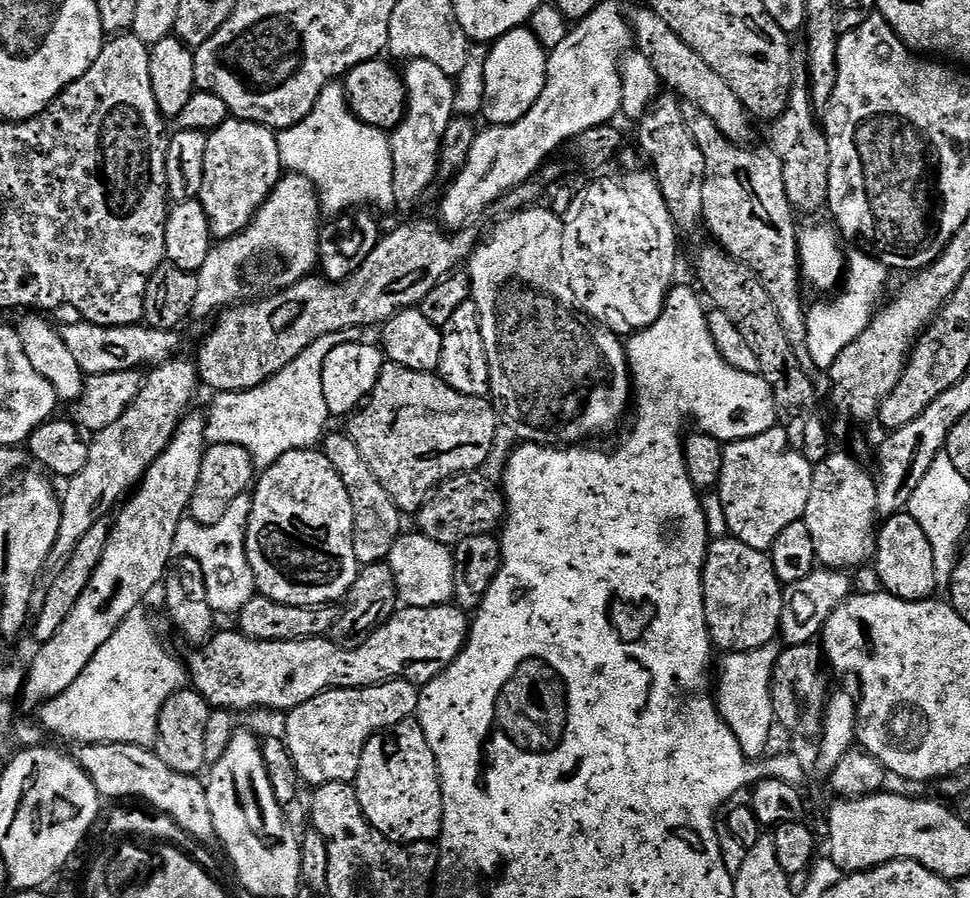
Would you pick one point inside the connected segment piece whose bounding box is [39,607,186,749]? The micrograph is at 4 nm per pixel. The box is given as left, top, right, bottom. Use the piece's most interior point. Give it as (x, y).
(118, 697)

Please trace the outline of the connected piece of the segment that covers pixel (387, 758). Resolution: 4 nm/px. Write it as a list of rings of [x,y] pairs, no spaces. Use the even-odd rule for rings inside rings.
[[[419,719],[403,720],[368,739],[354,781],[364,817],[387,840],[401,844],[439,841],[444,817],[440,775]]]

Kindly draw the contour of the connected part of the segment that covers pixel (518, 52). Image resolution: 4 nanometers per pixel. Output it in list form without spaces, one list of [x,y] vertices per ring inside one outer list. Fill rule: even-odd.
[[[527,27],[515,28],[491,45],[484,68],[484,96],[480,113],[487,125],[510,125],[529,112],[544,88],[547,55],[543,43]]]

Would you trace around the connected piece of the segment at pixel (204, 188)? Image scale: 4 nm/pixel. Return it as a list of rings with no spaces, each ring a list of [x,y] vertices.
[[[228,118],[224,124],[207,133],[205,162],[201,174],[201,190],[198,195],[200,205],[208,219],[208,229],[217,241],[238,234],[252,221],[254,214],[272,195],[272,187],[280,181],[282,165],[278,154],[277,133],[261,124],[251,124],[248,120]]]

